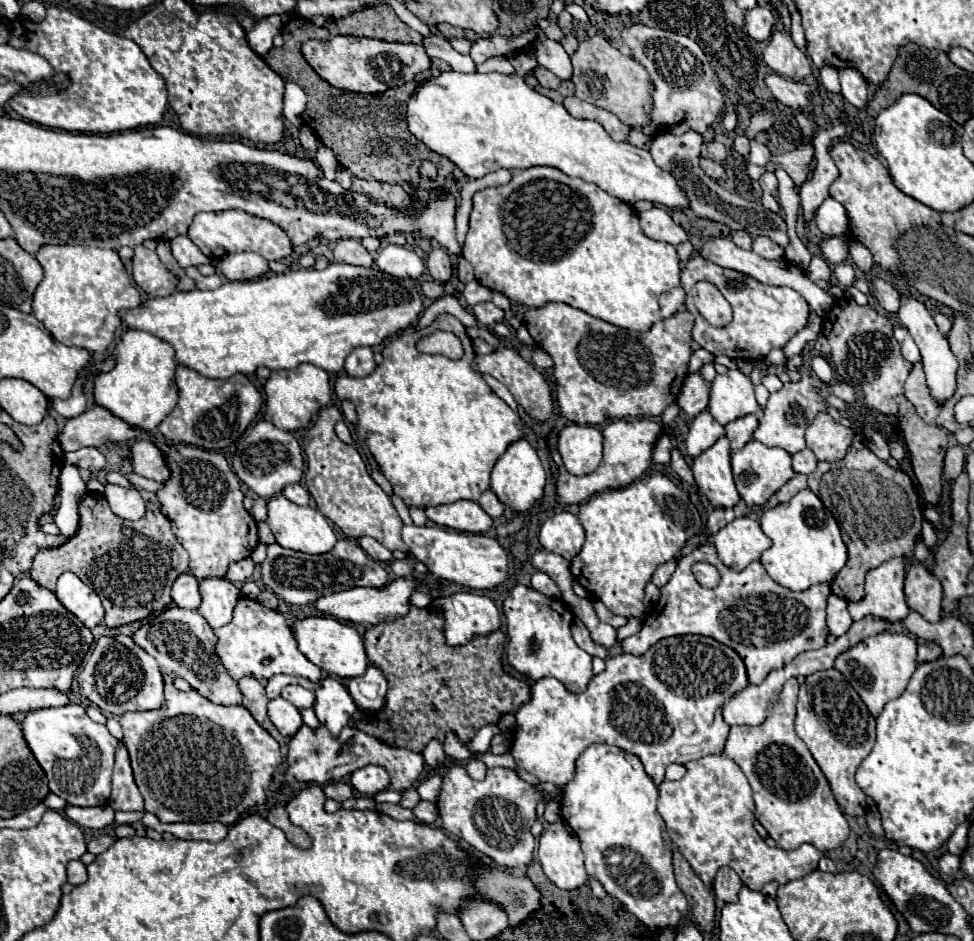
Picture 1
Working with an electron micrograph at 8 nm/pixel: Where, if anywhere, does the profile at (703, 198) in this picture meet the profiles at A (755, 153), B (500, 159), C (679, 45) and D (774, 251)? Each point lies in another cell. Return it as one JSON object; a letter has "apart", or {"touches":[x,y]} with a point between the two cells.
{"A":"apart","B":{"touches":[672,175]},"C":{"touches":[678,135]},"D":{"touches":[770,239]}}

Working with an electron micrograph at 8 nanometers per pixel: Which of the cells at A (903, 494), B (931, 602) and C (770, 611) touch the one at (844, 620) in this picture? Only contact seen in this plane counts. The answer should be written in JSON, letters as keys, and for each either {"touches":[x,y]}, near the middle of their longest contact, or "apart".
{"A":{"touches":[840,597]},"B":"apart","C":{"touches":[825,614]}}

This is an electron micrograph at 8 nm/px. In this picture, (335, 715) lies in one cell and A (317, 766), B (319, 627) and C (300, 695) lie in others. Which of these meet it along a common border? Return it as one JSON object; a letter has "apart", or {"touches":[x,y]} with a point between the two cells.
{"A":{"touches":[330,730]},"B":{"touches":[335,676]},"C":{"touches":[315,699]}}

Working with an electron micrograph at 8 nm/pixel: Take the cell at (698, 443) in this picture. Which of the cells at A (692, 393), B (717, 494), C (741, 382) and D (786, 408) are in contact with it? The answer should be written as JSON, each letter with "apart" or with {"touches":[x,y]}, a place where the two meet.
{"A":{"touches":[698,413]},"B":{"touches":[708,448]},"C":{"touches":[714,418]},"D":"apart"}

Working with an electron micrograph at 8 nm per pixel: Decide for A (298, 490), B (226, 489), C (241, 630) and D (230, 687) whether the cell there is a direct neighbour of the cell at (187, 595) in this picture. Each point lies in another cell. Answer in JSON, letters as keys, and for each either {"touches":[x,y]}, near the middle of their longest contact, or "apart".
{"A":"apart","B":{"touches":[194,576]},"C":"apart","D":{"touches":[184,607]}}

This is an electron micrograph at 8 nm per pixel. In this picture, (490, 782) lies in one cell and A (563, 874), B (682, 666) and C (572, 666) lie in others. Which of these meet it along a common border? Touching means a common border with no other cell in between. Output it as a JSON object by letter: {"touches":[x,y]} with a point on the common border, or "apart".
{"A":{"touches":[536,849]},"B":{"touches":[552,784]},"C":"apart"}

